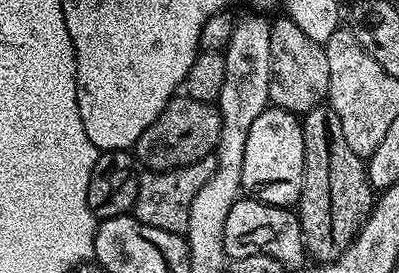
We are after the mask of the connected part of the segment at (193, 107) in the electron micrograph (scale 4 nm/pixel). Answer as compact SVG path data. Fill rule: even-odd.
M176 97L165 105L161 117L141 133L135 142L133 154L149 171L172 171L185 165L193 165L218 148L223 118L215 103L206 103L186 97Z

